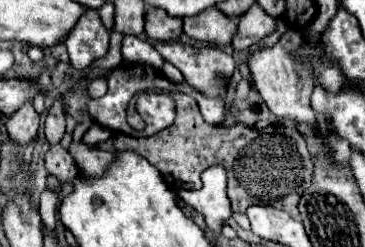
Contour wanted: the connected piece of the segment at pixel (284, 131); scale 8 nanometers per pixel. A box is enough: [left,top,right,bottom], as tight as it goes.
[113,92,315,218]

